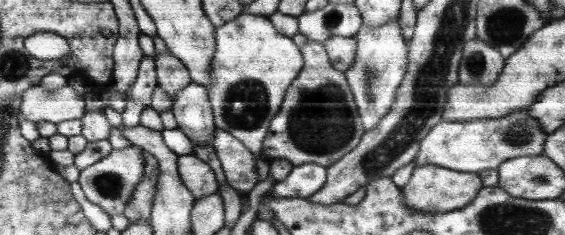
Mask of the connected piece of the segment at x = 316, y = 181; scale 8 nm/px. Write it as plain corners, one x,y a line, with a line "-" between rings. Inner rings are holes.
316,164
295,165
283,181
276,181
269,193
278,198
307,198
327,182
328,169

